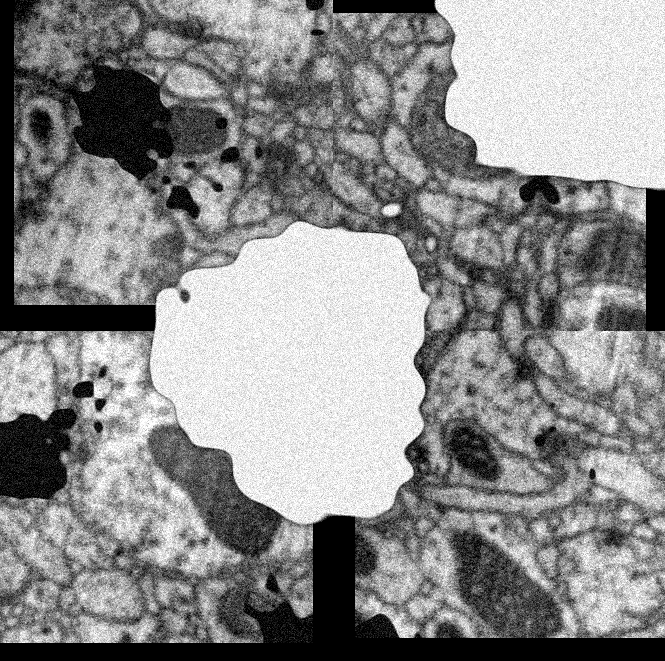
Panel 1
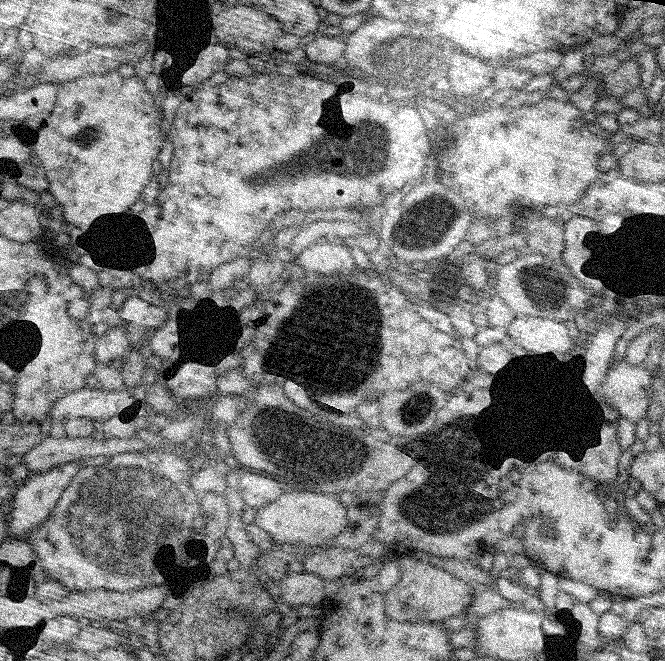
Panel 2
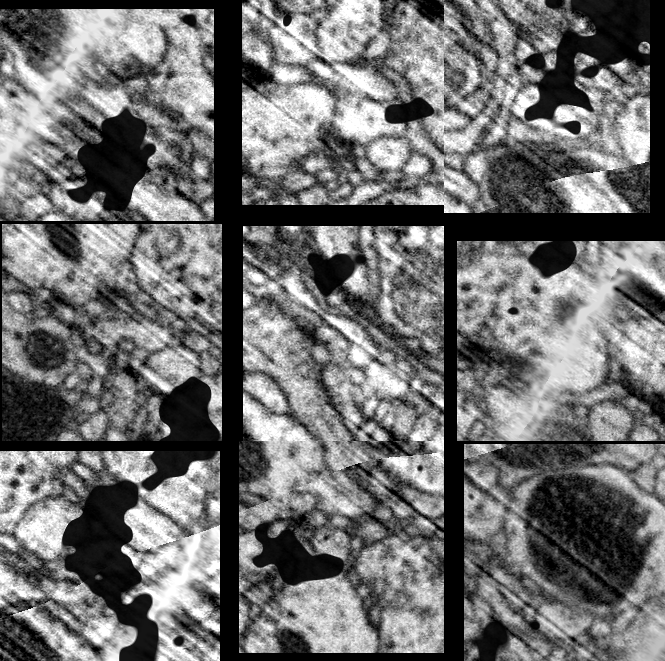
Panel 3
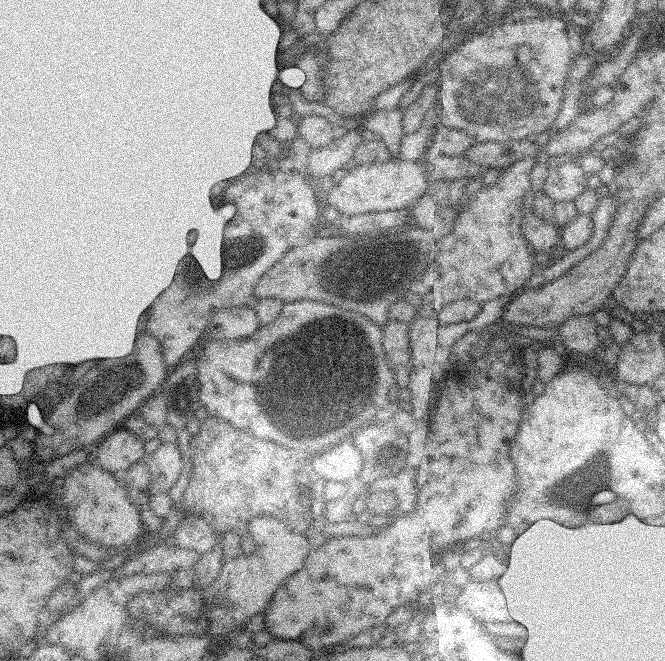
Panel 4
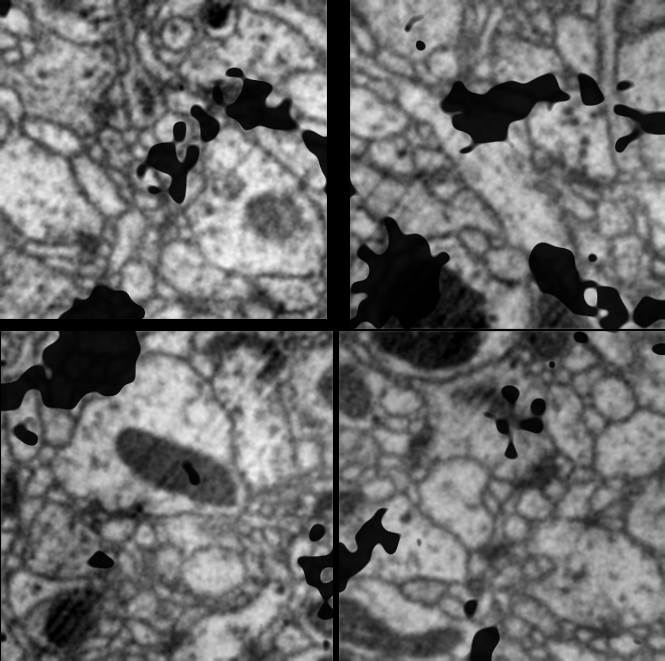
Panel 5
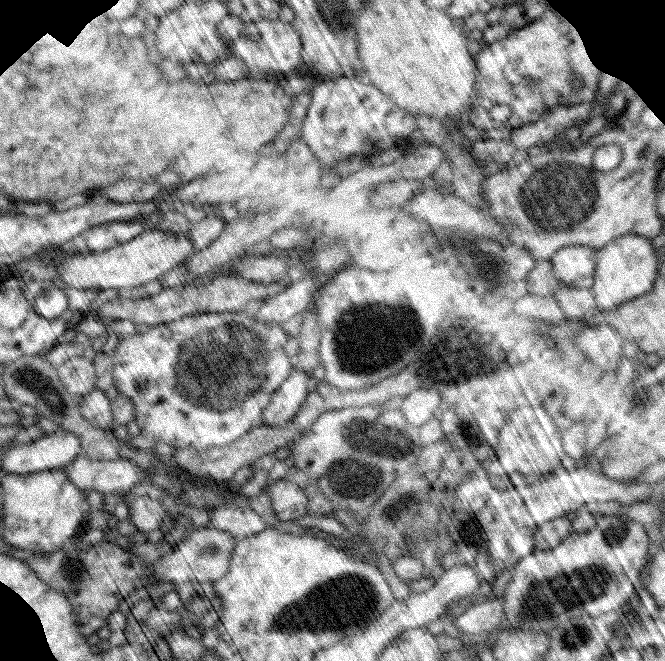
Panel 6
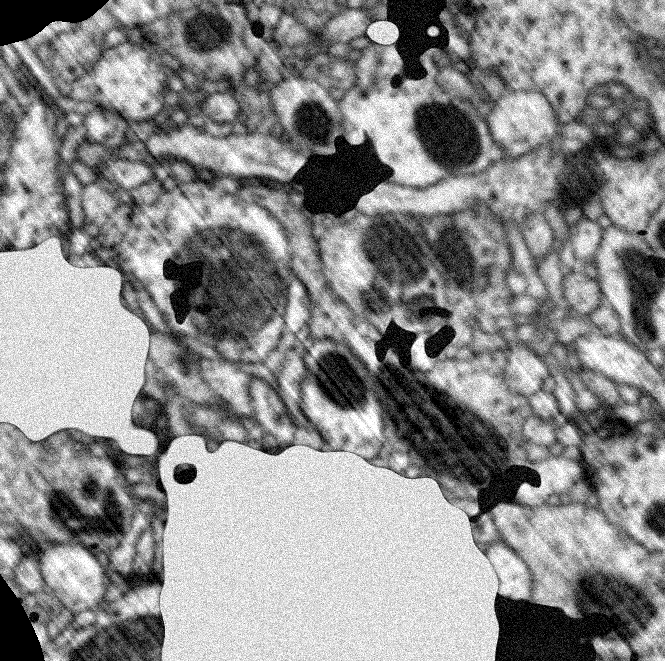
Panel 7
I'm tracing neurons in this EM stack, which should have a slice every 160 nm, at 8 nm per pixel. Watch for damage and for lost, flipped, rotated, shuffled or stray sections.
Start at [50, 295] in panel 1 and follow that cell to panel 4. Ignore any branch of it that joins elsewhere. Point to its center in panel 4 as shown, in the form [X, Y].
[288, 658]

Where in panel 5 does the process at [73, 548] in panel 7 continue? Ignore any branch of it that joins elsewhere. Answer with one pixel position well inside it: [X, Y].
[574, 39]

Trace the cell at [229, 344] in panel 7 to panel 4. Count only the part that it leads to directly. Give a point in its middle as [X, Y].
[485, 257]

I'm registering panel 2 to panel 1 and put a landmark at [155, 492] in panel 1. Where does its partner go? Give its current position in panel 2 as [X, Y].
[246, 137]

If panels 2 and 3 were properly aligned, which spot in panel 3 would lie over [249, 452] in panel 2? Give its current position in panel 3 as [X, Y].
[501, 164]

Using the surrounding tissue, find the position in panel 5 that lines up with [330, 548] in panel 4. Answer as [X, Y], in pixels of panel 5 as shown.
[390, 485]

